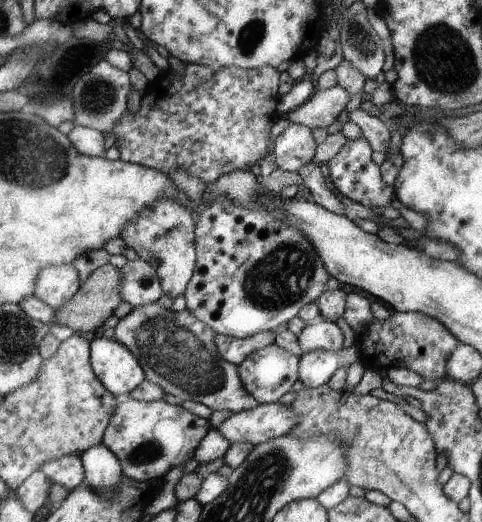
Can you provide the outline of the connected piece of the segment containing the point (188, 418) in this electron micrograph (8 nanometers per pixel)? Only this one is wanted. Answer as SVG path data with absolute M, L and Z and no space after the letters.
M125 397L120 399L112 415L102 443L119 457L124 476L136 482L146 482L152 478L162 479L172 468L192 460L211 429L208 419L196 416L182 405L162 399L139 401Z

